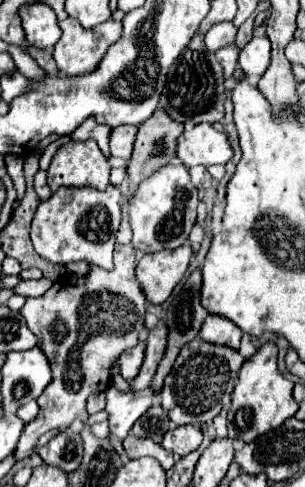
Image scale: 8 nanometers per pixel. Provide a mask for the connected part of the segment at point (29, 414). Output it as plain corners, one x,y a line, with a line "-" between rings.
36,400
26,402
24,406
20,406
20,410
16,412
16,416
18,416
20,420
24,420
26,424
28,424
28,422
32,422
32,420
38,416
38,404
36,404

